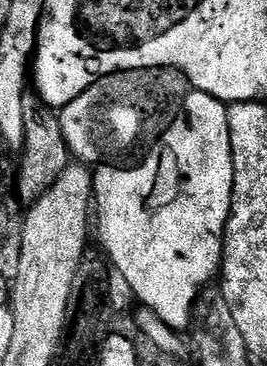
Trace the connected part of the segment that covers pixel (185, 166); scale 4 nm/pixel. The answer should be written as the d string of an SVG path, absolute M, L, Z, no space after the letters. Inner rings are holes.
M194 90L182 104L182 113L165 129L166 144L154 148L150 161L137 166L102 166L93 173L96 228L106 247L109 263L119 268L132 286L139 305L146 305L175 330L189 329L203 288L219 275L222 266L222 237L230 217L234 189L232 142L228 130L228 108L207 92Z

